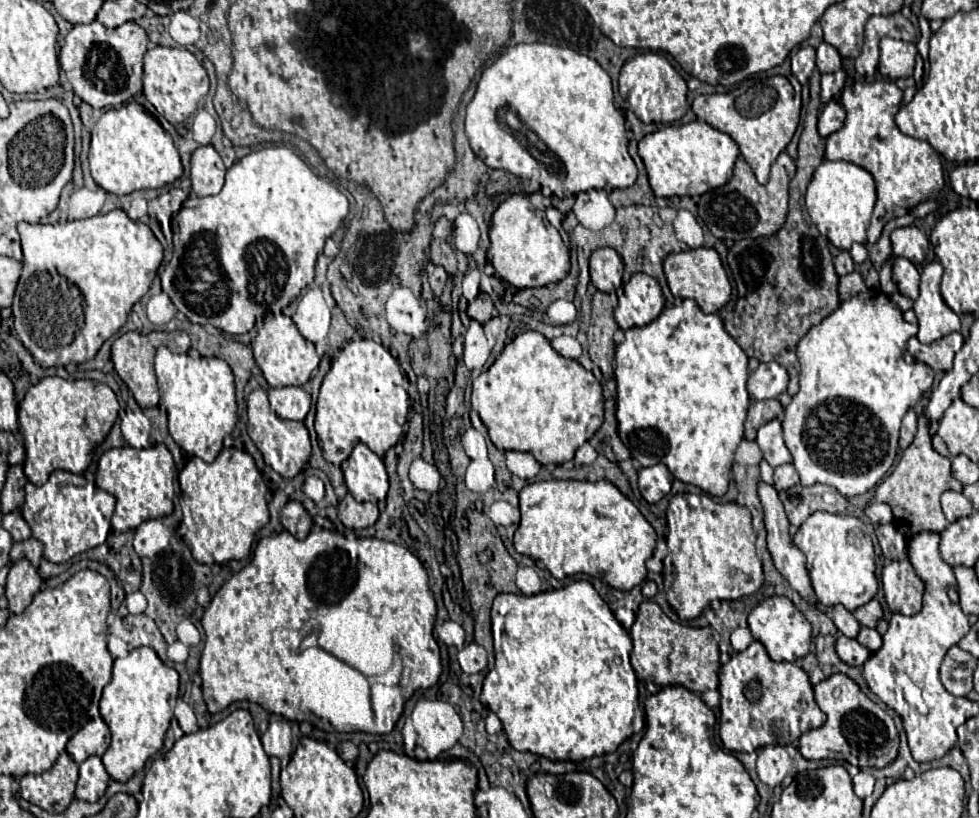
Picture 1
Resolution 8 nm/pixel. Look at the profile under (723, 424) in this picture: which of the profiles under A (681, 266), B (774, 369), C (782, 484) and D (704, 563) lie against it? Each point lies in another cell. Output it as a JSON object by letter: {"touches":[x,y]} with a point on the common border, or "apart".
{"A":{"touches":[698,305]},"B":{"touches":[746,387]},"C":"apart","D":{"touches":[711,496]}}

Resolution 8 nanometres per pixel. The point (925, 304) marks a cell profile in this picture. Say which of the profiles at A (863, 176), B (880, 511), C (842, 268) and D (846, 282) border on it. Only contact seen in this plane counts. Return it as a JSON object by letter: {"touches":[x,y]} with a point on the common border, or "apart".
{"A":"apart","B":"apart","C":"apart","D":"apart"}

